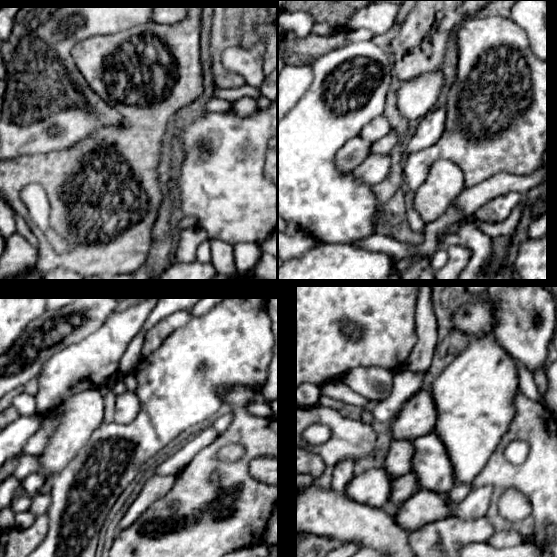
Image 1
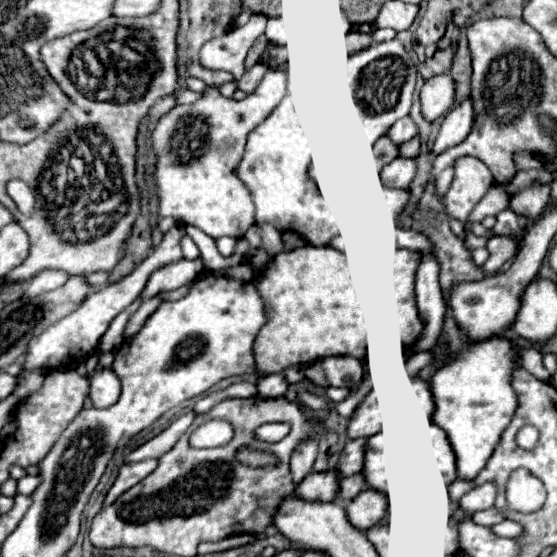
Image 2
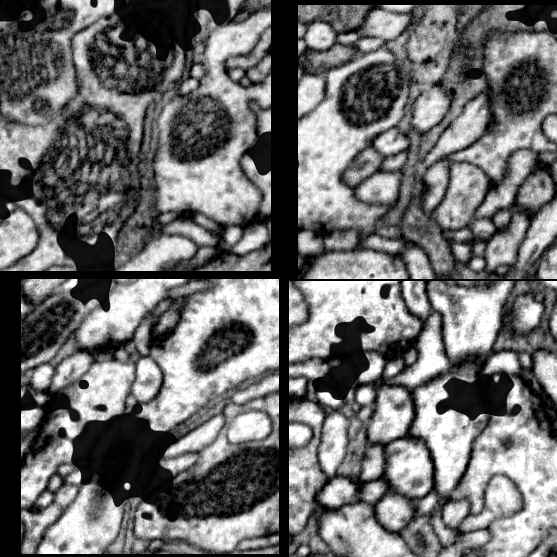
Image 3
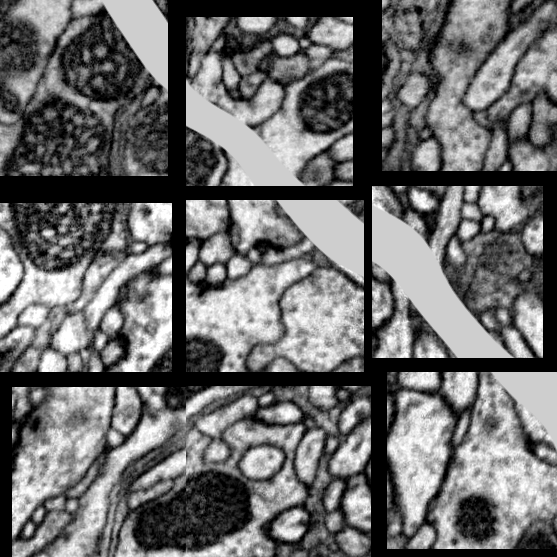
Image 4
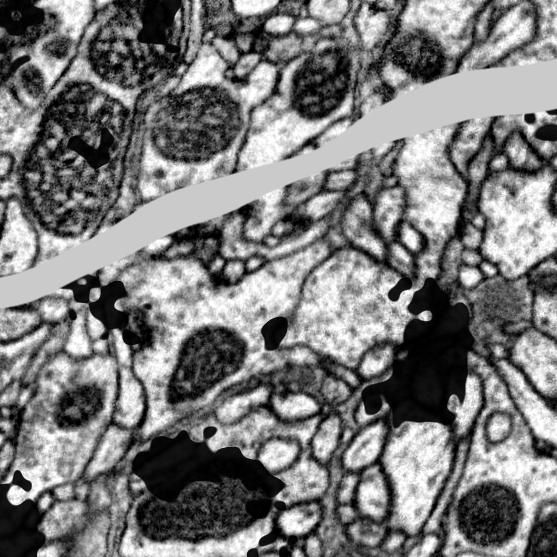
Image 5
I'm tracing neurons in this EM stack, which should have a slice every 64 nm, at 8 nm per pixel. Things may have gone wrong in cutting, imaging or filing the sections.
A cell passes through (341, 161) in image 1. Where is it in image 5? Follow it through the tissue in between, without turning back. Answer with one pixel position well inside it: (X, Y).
(312, 183)

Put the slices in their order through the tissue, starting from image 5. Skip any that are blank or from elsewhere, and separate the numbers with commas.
5, 4, 3, 2, 1

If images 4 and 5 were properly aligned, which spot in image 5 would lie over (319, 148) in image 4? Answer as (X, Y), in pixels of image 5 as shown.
(318, 131)

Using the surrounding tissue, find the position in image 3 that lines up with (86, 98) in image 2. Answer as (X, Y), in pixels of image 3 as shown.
(107, 86)

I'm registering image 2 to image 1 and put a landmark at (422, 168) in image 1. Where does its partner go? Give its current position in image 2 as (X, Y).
(453, 165)

